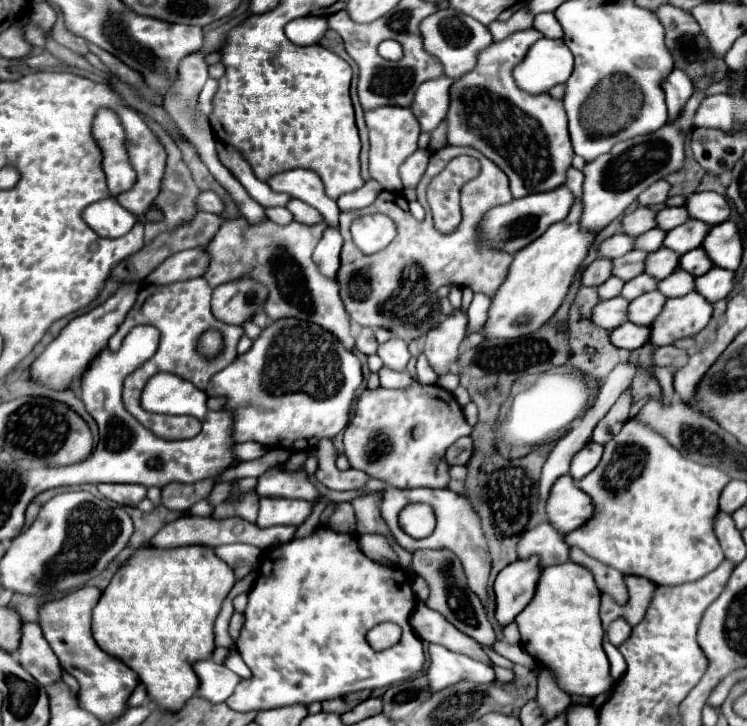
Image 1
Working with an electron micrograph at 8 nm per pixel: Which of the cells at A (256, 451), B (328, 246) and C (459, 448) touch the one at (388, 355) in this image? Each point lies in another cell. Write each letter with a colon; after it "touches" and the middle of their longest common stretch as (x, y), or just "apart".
A: apart
B: apart
C: apart

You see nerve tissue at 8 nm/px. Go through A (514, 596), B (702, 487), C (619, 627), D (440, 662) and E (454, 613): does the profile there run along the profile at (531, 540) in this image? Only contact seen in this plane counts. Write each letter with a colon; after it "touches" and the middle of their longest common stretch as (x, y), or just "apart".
A: touches (531, 556)
B: touches (566, 541)
C: apart
D: apart
E: apart

